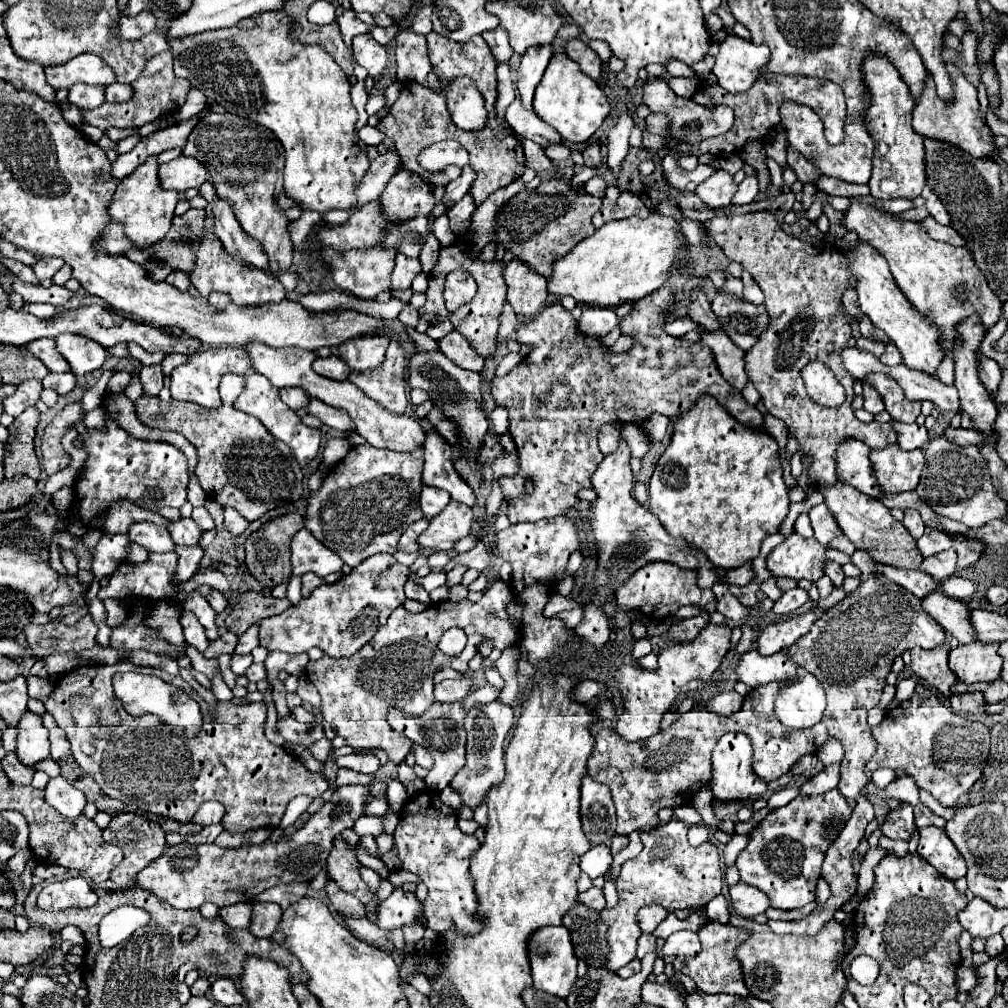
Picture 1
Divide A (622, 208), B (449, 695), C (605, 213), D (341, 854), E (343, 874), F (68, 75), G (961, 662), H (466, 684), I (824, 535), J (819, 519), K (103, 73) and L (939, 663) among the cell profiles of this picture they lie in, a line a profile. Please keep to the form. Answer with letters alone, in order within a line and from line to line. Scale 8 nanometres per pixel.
A C
B H
D E
F K
G
I J
L

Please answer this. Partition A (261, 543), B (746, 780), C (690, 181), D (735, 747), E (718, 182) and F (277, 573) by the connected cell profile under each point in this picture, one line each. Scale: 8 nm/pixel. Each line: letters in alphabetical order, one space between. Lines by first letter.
A F
B D
C
E

